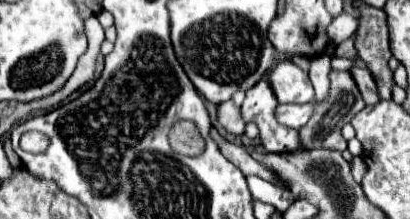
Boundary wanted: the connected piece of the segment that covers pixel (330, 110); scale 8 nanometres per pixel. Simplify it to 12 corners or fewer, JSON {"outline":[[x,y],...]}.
{"outline":[[350,71],[300,129],[306,149],[346,149],[340,129],[364,107]]}

